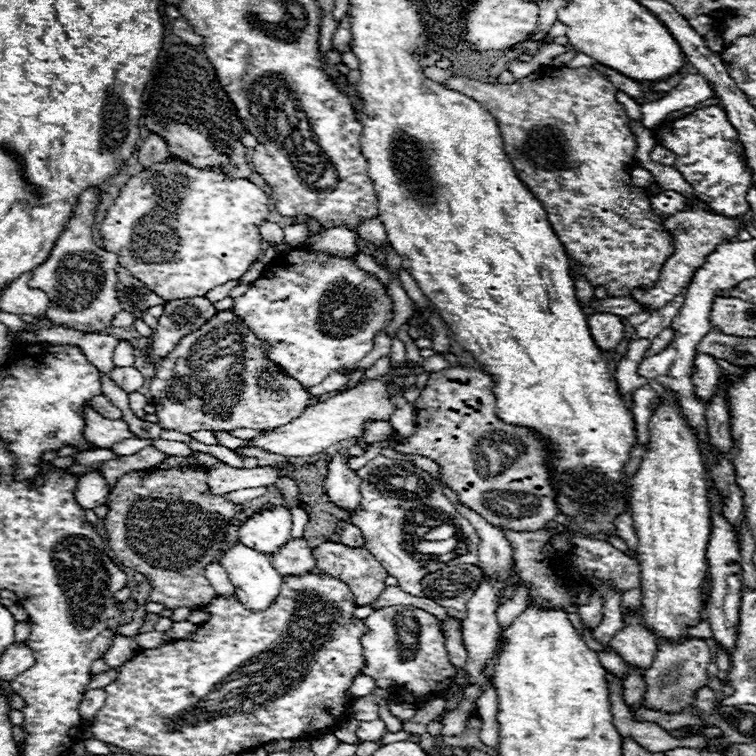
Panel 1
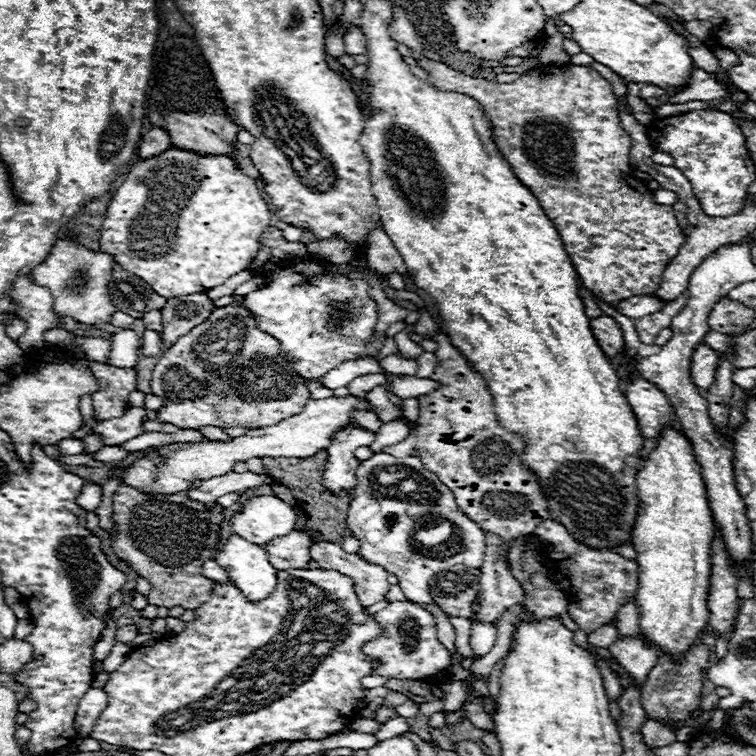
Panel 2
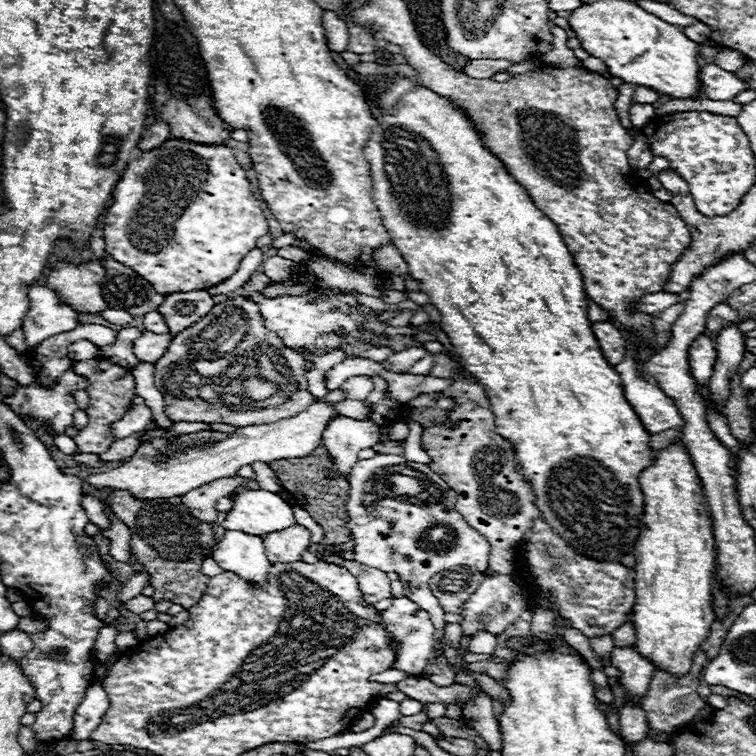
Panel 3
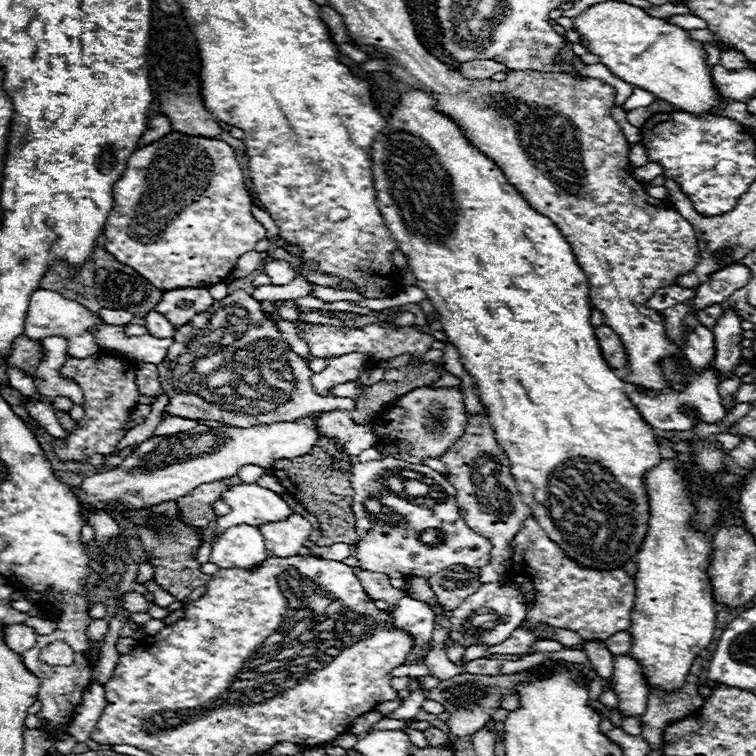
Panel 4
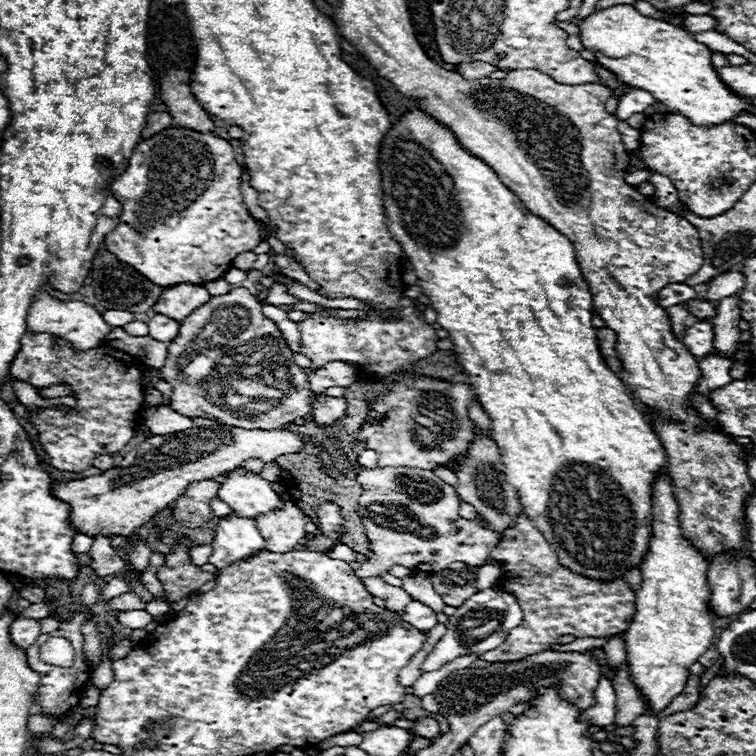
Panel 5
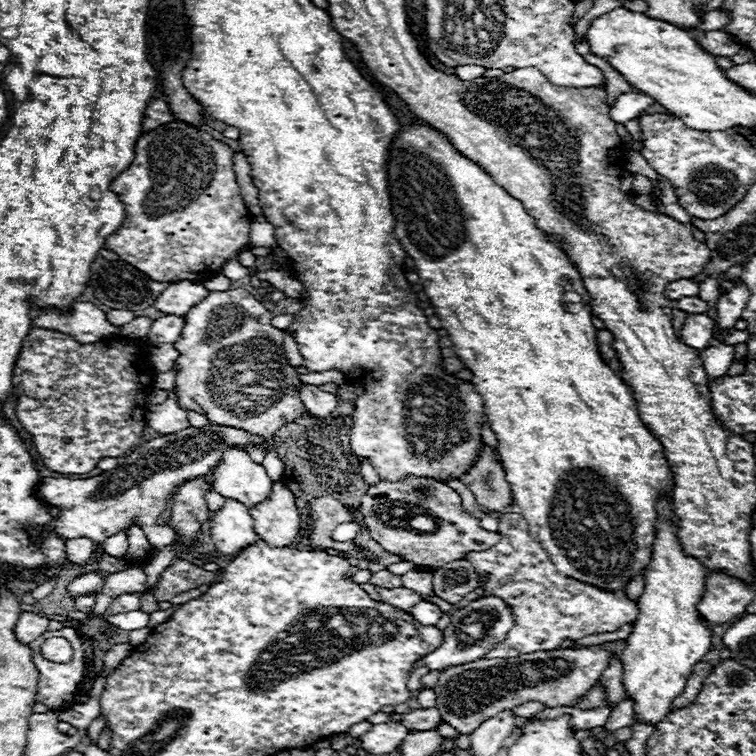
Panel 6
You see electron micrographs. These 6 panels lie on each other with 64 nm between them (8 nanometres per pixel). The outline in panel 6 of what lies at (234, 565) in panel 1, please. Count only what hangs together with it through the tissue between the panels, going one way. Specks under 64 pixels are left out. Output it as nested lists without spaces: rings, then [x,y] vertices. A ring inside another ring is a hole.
[[[226,500],[224,508],[212,514],[210,526],[212,540],[220,556],[238,556],[238,552],[244,552],[248,546],[260,540],[260,536],[254,532],[252,516],[236,500]]]

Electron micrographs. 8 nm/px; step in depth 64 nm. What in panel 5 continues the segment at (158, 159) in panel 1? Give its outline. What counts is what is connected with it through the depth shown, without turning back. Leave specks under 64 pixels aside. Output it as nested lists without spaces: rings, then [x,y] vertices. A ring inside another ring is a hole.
[[[166,110],[164,112],[152,112],[152,114],[148,114],[142,140],[148,140],[148,138],[156,136],[158,132],[162,132],[162,130],[166,130],[170,126],[172,126],[172,116],[168,116]]]

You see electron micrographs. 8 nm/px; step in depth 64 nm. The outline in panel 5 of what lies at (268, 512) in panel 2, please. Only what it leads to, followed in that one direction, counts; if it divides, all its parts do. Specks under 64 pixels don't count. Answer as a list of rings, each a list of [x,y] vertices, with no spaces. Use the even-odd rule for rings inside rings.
[[[242,468],[230,472],[220,486],[220,500],[242,518],[256,520],[260,514],[274,512],[282,506],[280,496],[272,490],[270,482],[260,476],[242,474]]]

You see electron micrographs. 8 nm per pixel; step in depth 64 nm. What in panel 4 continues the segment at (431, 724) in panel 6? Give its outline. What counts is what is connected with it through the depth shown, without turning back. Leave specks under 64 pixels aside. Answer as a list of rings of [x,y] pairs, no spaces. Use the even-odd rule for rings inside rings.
[[[432,726],[430,730],[424,730],[424,734],[426,734],[430,746],[444,746],[444,744],[450,742],[448,734],[444,734],[442,730],[438,730],[438,728],[434,728],[434,726]]]

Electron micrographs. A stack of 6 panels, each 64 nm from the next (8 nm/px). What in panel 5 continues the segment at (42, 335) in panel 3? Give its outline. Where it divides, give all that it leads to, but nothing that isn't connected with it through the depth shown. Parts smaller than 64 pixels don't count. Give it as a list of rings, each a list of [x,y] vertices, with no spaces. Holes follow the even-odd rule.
[[[40,290],[28,310],[28,324],[26,324],[28,332],[32,334],[52,334],[52,336],[60,336],[66,342],[72,344],[74,350],[78,352],[86,352],[90,348],[98,348],[100,340],[110,332],[110,326],[104,322],[102,314],[96,312],[92,306],[78,302],[78,300],[58,300],[54,296],[50,296],[48,292]]]

